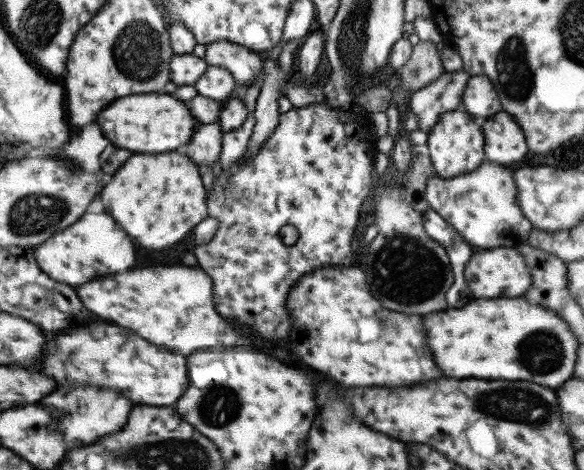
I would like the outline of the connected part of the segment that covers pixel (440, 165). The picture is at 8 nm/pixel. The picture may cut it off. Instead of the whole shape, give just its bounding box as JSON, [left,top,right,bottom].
[427,111,485,179]

